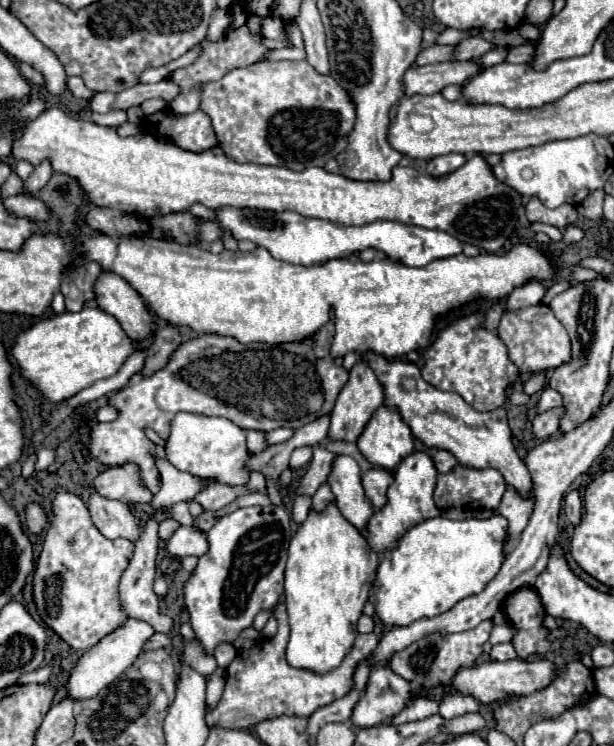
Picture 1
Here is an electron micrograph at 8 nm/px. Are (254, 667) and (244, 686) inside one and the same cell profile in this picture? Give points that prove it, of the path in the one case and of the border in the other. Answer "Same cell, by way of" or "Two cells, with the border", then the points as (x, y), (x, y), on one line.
Same cell, by way of (251, 677)

